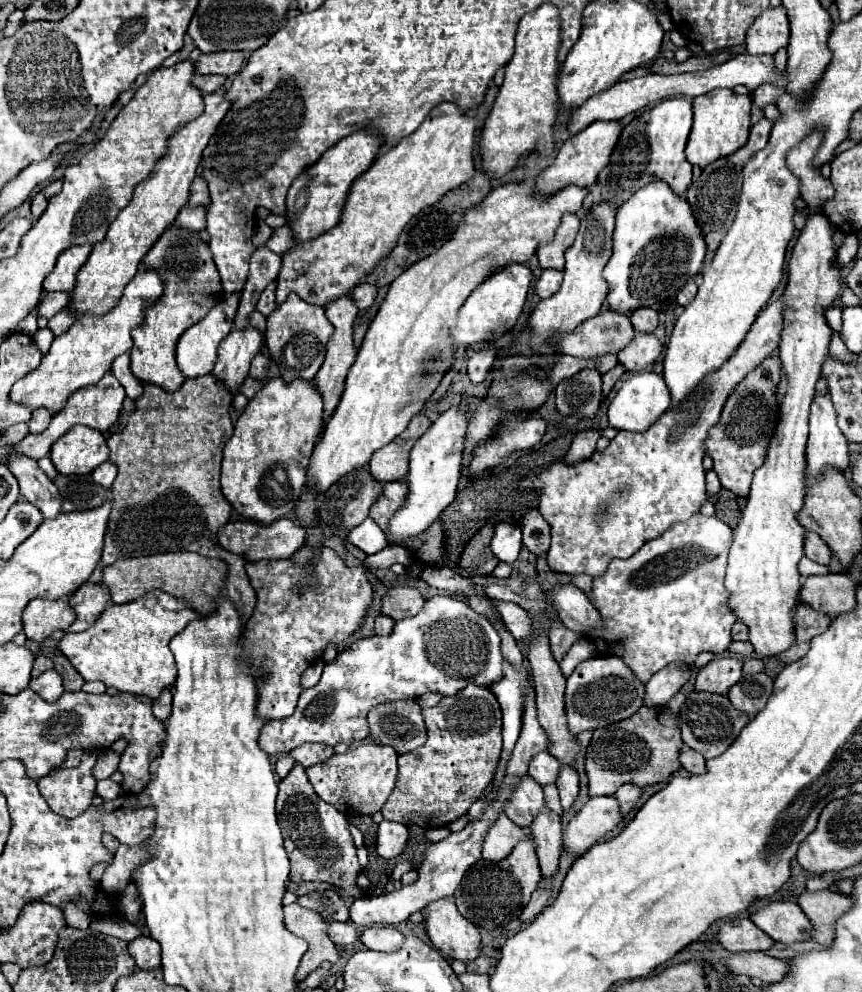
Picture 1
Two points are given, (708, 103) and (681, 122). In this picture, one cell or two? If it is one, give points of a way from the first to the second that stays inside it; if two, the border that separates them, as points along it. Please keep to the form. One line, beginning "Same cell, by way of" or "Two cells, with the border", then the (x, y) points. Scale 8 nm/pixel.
Two cells, with the border (692, 166), (687, 158), (685, 158), (685, 148), (694, 120), (693, 99)

